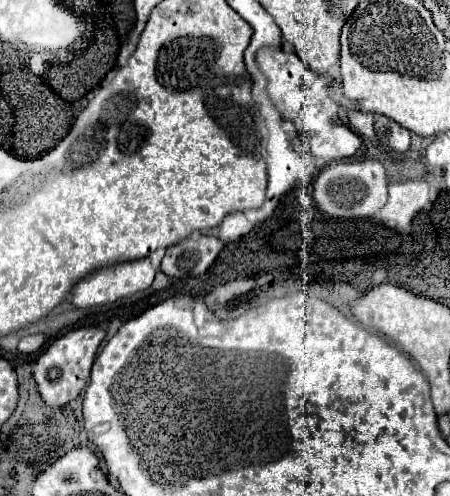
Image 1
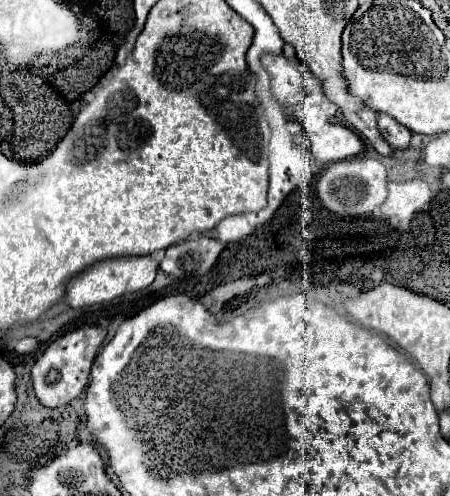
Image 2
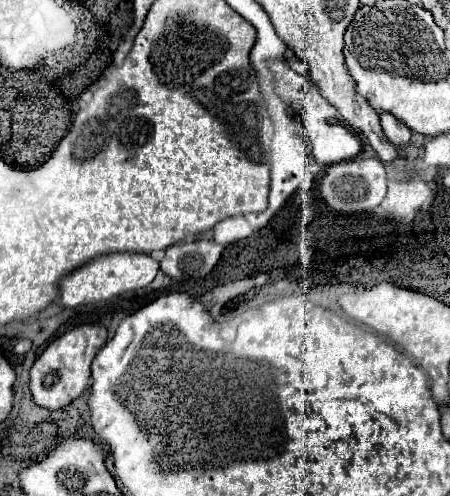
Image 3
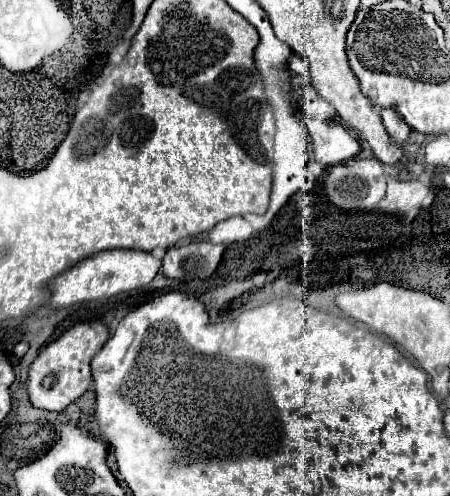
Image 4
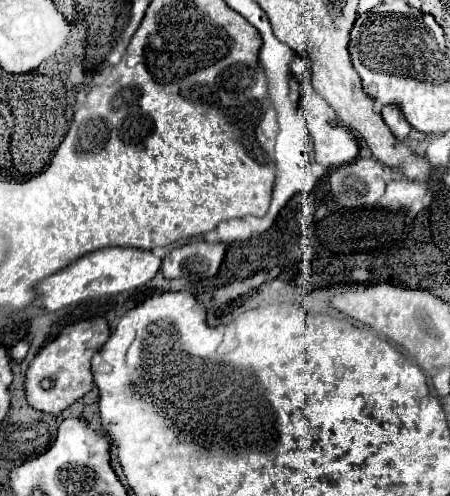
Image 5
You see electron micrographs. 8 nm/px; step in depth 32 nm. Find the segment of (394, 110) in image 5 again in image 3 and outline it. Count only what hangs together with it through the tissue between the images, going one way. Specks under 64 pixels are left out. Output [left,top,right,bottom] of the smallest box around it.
[380,112,410,146]

